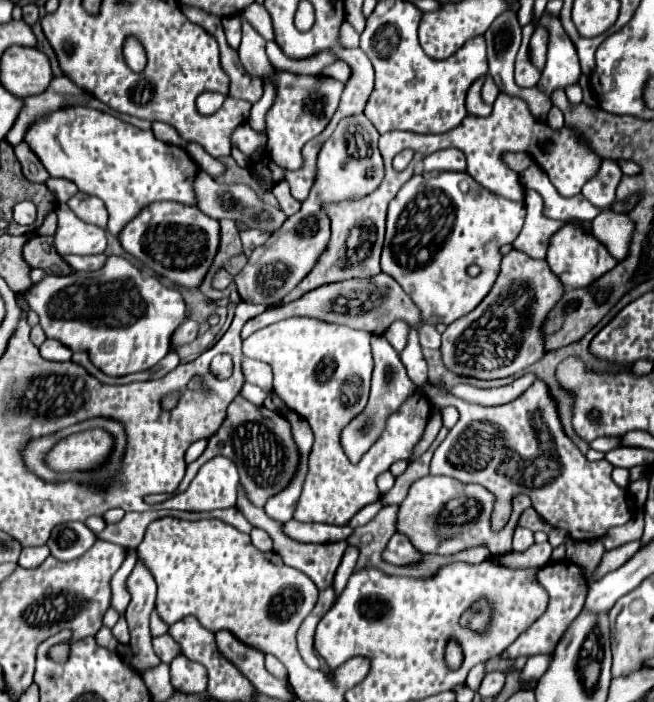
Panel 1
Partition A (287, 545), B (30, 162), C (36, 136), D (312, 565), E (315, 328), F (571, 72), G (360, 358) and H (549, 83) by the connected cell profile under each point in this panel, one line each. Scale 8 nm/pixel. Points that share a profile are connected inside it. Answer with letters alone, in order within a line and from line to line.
A D
B
C
E G
F H

